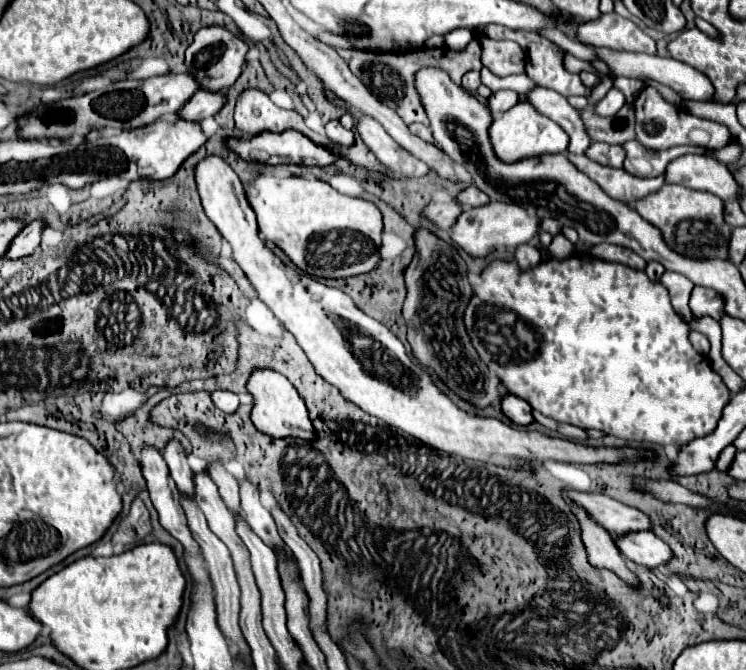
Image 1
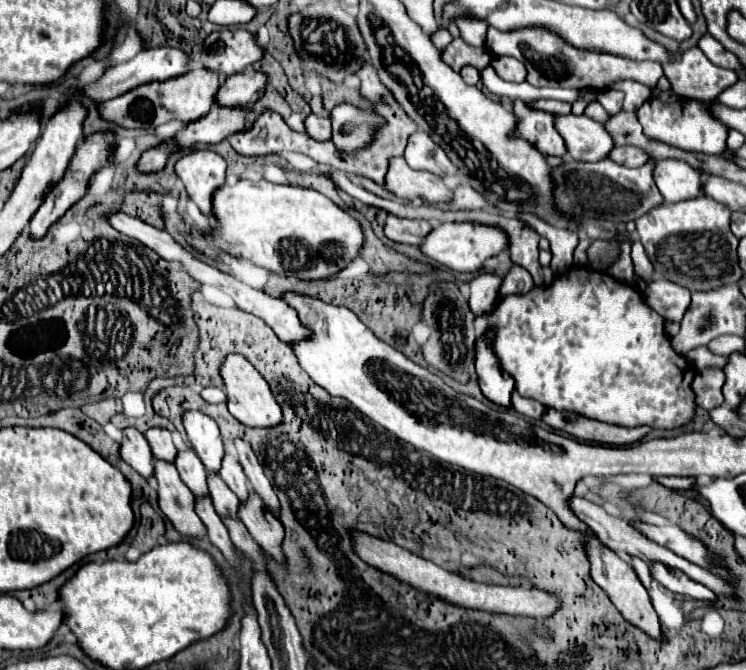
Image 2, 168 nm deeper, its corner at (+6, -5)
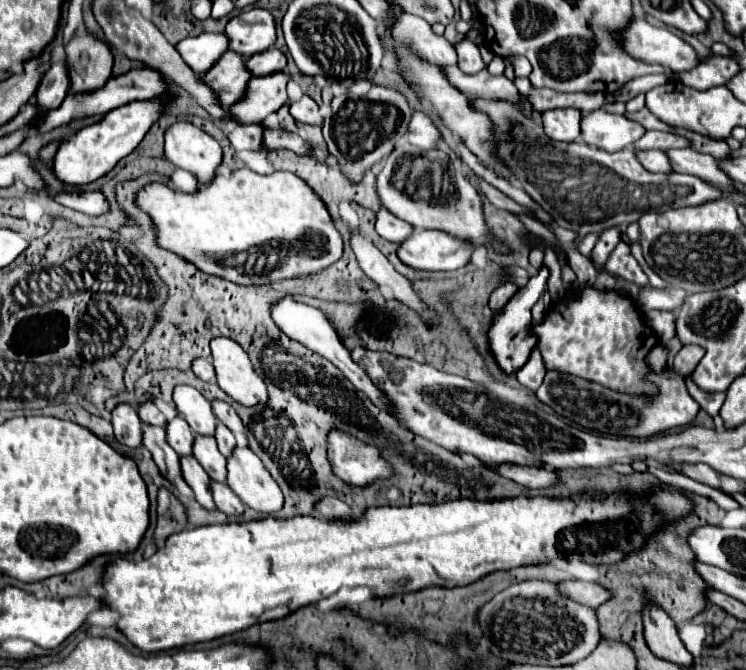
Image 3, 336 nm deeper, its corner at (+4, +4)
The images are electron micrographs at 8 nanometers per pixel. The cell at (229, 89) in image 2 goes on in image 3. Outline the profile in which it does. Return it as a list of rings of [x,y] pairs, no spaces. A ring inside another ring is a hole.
[[[265,50],[261,54],[247,58],[247,70],[251,76],[269,76],[269,74],[281,72],[285,64],[287,60],[279,50]]]

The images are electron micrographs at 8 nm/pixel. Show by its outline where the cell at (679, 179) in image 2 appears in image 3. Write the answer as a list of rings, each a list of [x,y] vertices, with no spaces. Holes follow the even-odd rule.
[[[655,150],[637,152],[637,158],[643,164],[643,168],[647,168],[651,172],[661,172],[661,174],[671,174],[673,172],[669,156],[665,152],[655,152]]]

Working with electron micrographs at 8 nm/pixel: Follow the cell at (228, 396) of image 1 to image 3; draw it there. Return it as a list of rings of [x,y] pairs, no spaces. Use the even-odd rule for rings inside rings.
[[[195,360],[193,372],[203,382],[215,382],[215,368],[213,368],[213,364],[209,360]]]

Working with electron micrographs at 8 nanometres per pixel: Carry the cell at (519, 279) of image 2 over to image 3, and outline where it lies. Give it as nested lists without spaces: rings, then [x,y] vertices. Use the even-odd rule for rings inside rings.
[[[505,282],[505,284],[501,284],[499,288],[495,288],[493,294],[491,294],[491,300],[489,300],[491,310],[493,310],[493,312],[499,312],[499,310],[515,296],[517,290],[519,290],[519,286],[517,286],[515,282]]]

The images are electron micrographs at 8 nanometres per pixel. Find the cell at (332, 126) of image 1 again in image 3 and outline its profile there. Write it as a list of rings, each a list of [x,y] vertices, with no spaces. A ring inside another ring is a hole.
[[[303,96],[299,102],[293,102],[289,112],[297,122],[303,122],[303,124],[319,124],[323,120],[319,114],[317,102],[309,96]]]

